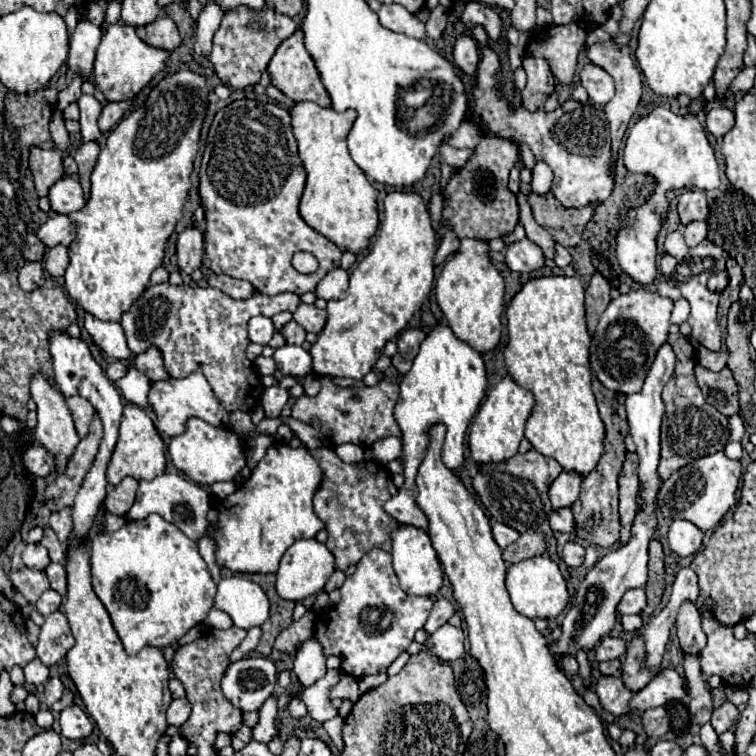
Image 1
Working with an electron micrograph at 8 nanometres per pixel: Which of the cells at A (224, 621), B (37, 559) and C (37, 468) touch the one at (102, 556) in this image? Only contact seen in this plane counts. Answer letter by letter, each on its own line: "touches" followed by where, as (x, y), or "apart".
A: touches (207, 616)
B: apart
C: apart

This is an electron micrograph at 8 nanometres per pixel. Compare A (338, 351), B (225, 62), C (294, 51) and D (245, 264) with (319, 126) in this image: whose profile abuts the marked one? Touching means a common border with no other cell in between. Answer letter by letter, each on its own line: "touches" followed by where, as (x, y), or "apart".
A: touches (371, 240)
B: apart
C: touches (314, 102)
D: touches (304, 188)

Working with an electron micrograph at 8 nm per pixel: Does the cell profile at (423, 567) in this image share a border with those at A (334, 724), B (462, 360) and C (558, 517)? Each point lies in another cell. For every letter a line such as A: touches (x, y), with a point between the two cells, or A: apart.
A: apart
B: touches (415, 526)
C: apart

